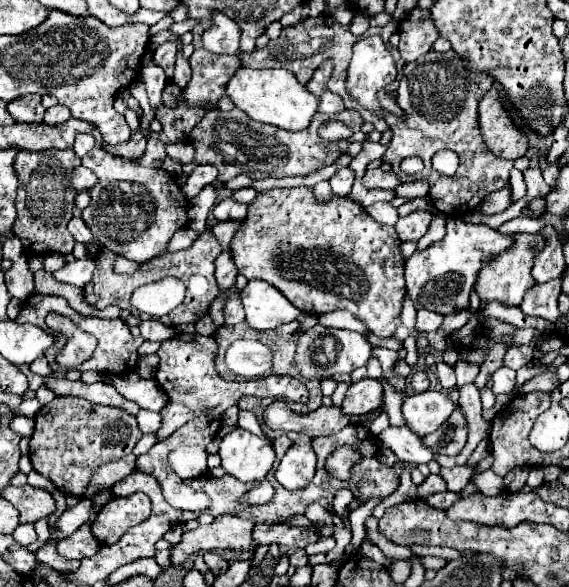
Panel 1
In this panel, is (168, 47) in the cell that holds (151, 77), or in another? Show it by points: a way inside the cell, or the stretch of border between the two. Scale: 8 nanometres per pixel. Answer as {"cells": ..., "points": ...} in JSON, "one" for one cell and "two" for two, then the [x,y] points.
{"cells":"two","points":[[151,56],[154,58],[154,61],[156,61],[156,63],[162,69],[164,69],[168,81]]}

